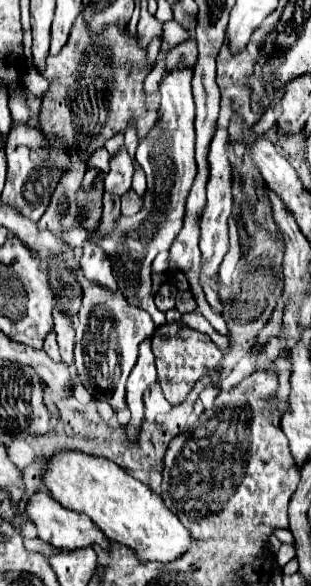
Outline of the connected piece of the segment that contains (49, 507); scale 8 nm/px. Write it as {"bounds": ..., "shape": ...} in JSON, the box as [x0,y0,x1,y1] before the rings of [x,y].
{"bounds":[25,493,111,553],"shape":[[[47,493],[33,495],[33,499],[29,501],[29,505],[27,505],[25,511],[27,511],[29,519],[35,523],[37,533],[39,533],[39,539],[51,543],[53,547],[57,547],[61,551],[69,551],[71,553],[71,551],[87,549],[87,547],[95,547],[95,545],[99,545],[101,549],[109,549],[111,547],[109,539],[103,535],[101,529],[97,529],[93,523],[89,523],[89,517],[87,515],[79,515],[75,511],[65,509],[61,503],[57,503]]]}

